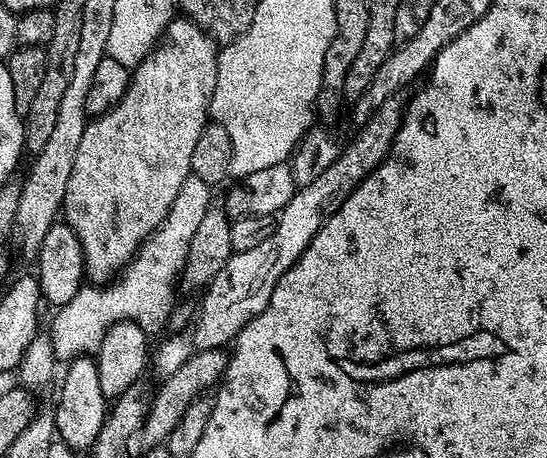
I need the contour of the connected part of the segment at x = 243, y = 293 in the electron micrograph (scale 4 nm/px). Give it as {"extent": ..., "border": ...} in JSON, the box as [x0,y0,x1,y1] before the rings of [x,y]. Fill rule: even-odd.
{"extent":[152,95,404,377],"border":[[[401,95],[388,97],[359,127],[362,129],[355,134],[354,141],[347,148],[345,145],[339,151],[336,162],[332,162],[332,166],[328,166],[328,170],[324,170],[324,174],[320,174],[320,178],[312,178],[312,182],[301,185],[297,189],[292,200],[277,214],[272,234],[268,238],[264,238],[264,242],[259,242],[253,250],[244,250],[230,255],[228,262],[211,278],[210,283],[205,286],[202,292],[204,293],[202,305],[197,305],[196,308],[196,319],[192,324],[194,333],[190,336],[191,341],[188,337],[182,336],[186,334],[174,334],[174,337],[164,341],[159,346],[155,356],[153,353],[152,364],[155,364],[162,371],[163,377],[168,377],[176,370],[180,370],[180,366],[184,366],[184,362],[188,362],[188,358],[194,355],[196,349],[223,348],[229,345],[241,328],[248,326],[248,322],[252,322],[252,318],[256,318],[256,314],[264,311],[268,306],[268,298],[272,298],[272,290],[276,290],[276,282],[280,282],[280,278],[284,278],[287,270],[298,261],[300,254],[304,254],[304,250],[308,250],[308,246],[314,235],[320,230],[320,226],[324,226],[326,219],[345,202],[348,194],[352,194],[352,190],[356,190],[356,186],[360,186],[360,182],[364,182],[364,178],[368,178],[368,174],[372,174],[372,170],[379,168],[383,160],[386,159],[386,155],[390,152],[396,134],[402,125],[404,111],[404,100],[402,99]]]}

